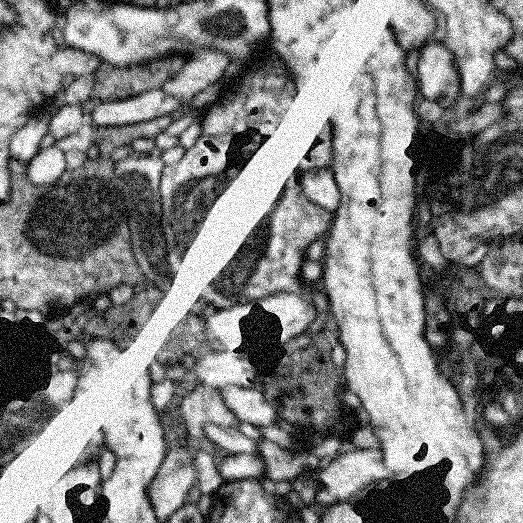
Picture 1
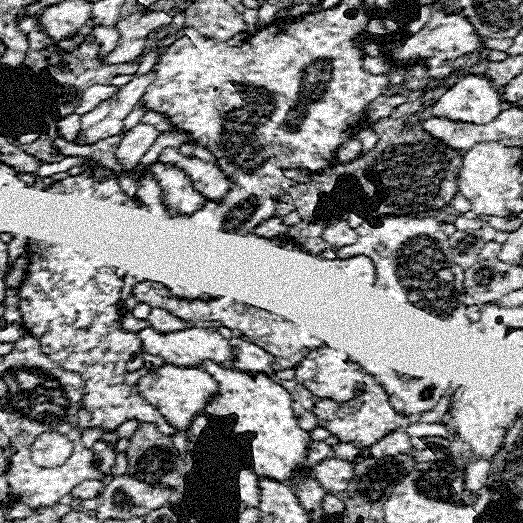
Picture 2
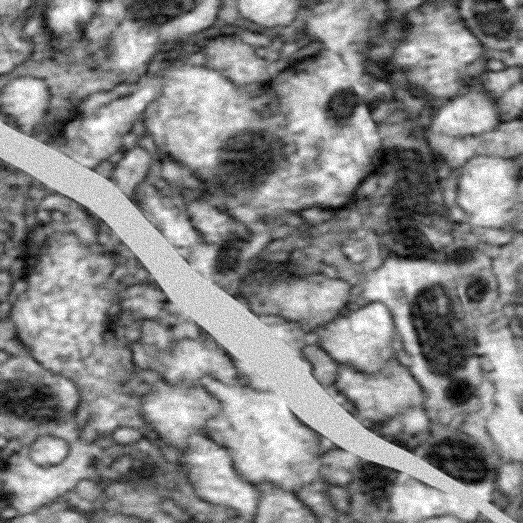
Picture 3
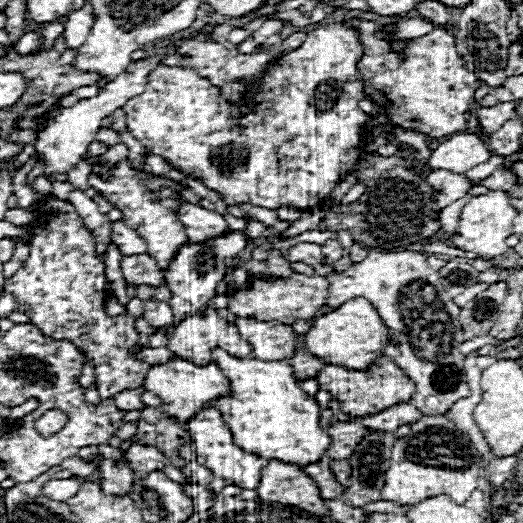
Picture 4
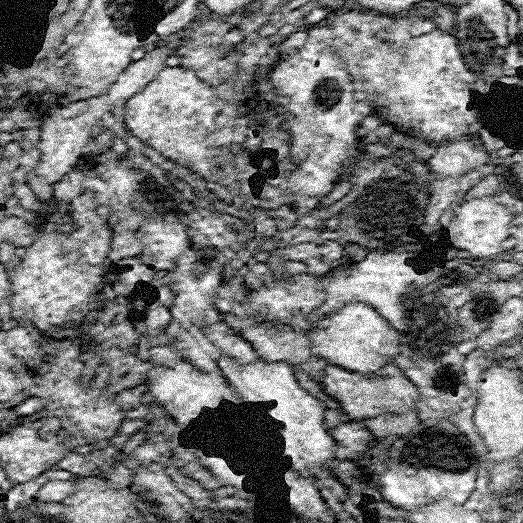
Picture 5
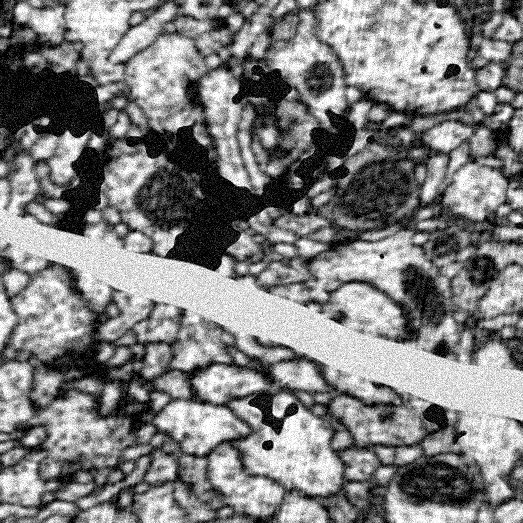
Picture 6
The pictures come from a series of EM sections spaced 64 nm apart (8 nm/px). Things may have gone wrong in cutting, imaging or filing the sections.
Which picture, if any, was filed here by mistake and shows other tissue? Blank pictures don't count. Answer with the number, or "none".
1

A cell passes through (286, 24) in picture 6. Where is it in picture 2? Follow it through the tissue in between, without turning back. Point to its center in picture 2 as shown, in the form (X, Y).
(216, 18)

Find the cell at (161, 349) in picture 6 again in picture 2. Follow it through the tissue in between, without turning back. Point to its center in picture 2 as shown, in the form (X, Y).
(163, 320)

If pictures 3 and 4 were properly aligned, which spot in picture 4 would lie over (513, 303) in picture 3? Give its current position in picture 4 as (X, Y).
(521, 323)

